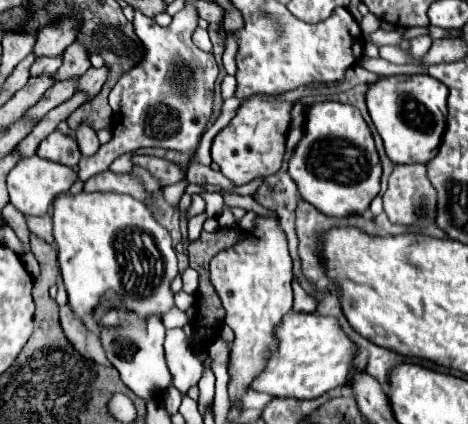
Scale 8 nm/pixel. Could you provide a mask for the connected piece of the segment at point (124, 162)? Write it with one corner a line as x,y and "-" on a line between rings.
126,153
124,157
118,157
118,159
110,165
110,169
112,169
114,173
128,173
128,171
132,171
132,155
134,155
134,153

